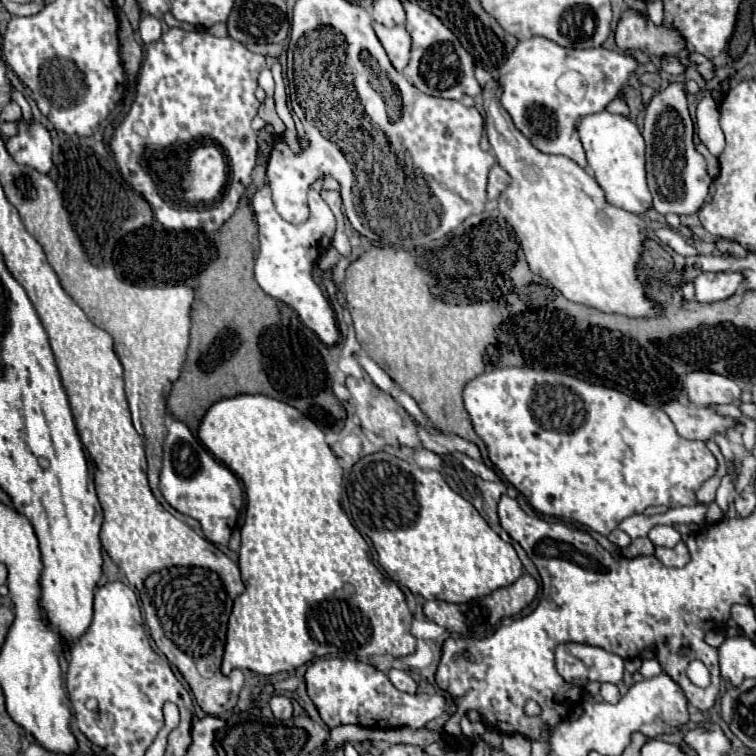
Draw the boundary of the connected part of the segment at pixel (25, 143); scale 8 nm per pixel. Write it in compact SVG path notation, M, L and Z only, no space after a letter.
M33 122L31 126L19 124L19 134L5 140L5 146L15 162L27 164L41 174L51 170L51 136L45 126Z

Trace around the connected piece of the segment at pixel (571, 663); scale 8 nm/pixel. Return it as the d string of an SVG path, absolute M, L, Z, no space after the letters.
M565 642L555 648L555 668L567 680L585 688L589 682L617 684L625 672L625 660L599 646Z

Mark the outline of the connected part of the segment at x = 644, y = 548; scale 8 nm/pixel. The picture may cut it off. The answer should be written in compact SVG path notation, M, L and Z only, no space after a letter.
M635 538L635 540L631 542L631 546L627 546L627 548L623 548L623 550L621 550L621 554L623 554L625 558L651 556L653 552L655 552L655 546L651 544L651 540L649 540L649 538Z

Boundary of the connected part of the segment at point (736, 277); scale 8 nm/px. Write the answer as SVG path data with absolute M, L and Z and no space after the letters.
M701 272L694 279L697 302L717 302L733 296L745 282L741 272Z

